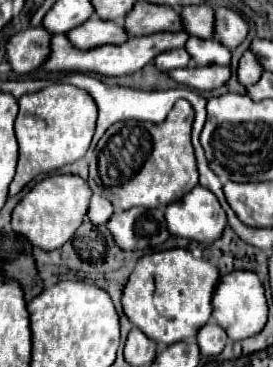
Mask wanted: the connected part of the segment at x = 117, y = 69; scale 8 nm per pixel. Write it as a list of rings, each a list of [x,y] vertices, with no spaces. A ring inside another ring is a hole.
[[[166,31],[166,33],[154,33],[154,35],[144,35],[144,37],[128,37],[126,43],[122,45],[102,45],[90,51],[80,51],[72,47],[72,43],[66,39],[66,35],[52,35],[50,39],[50,55],[46,63],[42,63],[44,71],[88,71],[88,73],[98,73],[106,77],[120,77],[120,75],[130,75],[140,71],[144,65],[148,65],[156,55],[184,47],[188,41],[186,31]]]

